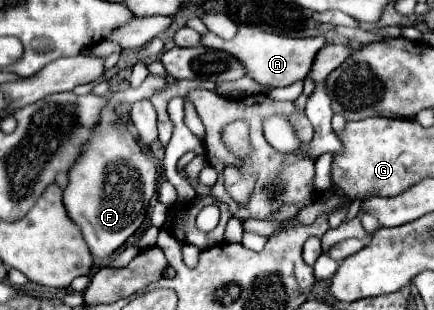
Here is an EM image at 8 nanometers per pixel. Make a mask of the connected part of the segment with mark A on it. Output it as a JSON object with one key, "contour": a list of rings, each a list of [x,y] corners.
{"contour":[[[241,26],[233,40],[223,40],[223,38],[207,32],[201,36],[201,44],[207,48],[231,52],[233,56],[243,60],[243,66],[247,68],[251,78],[255,78],[261,84],[277,88],[277,86],[289,86],[297,80],[303,80],[311,72],[311,64],[315,62],[319,48],[323,48],[327,44],[327,38],[325,36],[285,38],[285,36],[263,32],[259,28],[253,28],[253,26]]]}

